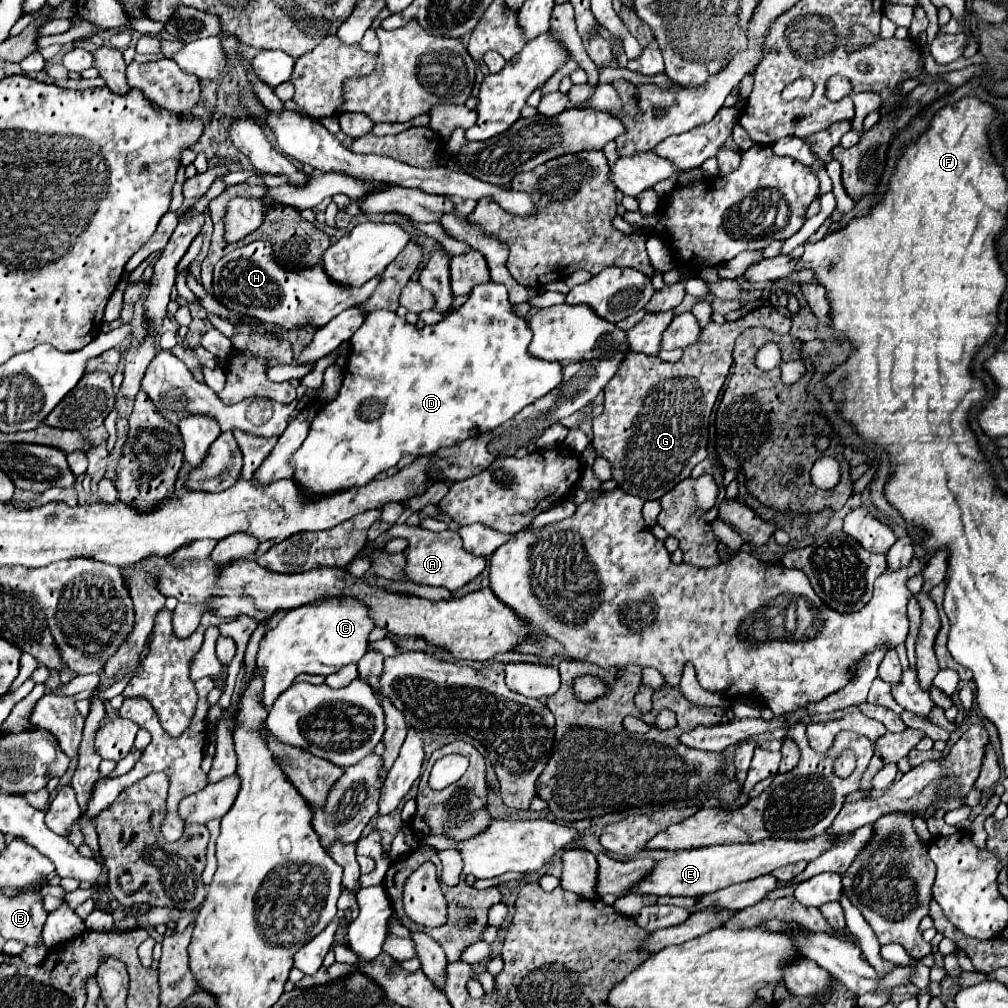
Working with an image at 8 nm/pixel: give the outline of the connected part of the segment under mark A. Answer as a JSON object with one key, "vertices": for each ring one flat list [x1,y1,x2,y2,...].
{"vertices":[[413,527,411,545,407,549,407,577,421,585,441,585,449,591,461,589,465,583,473,581,485,567,487,559,483,555,473,555,461,547,461,537,455,531,433,533,423,527]]}

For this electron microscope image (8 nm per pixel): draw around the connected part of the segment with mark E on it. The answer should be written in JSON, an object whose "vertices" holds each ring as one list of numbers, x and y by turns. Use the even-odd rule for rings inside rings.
{"vertices":[[829,831,805,839,805,841,791,841,791,839,767,839,757,843,723,843,723,845,709,845,689,851,679,851,669,855,667,859,659,861,659,867,651,871,639,887,635,887,635,893,655,893,655,895,677,895,677,897,699,897,713,891,719,891,723,887,743,883,761,875,767,875,775,871,777,867,797,863,797,861,813,861,825,851,833,849,837,845,837,837]]}

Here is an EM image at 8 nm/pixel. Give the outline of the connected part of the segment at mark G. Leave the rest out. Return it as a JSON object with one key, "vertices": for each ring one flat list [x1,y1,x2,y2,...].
{"vertices":[[765,305,725,325,711,321,703,329,703,339,687,347,677,363,663,363,657,355,627,353,605,387,605,411,593,419,593,445,613,465,613,479,625,493,661,499,707,457,709,415,733,363,737,333,757,325,789,333,791,319]]}

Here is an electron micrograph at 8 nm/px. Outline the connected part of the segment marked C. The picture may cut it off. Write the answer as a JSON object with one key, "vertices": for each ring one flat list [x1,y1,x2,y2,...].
{"vertices":[[323,597,315,603,287,611,281,621,263,637,257,653,257,665,265,667,263,703,269,709,273,701,293,683,299,673,329,675,349,663,357,663,367,651,369,635,375,629,371,609,355,597]]}

